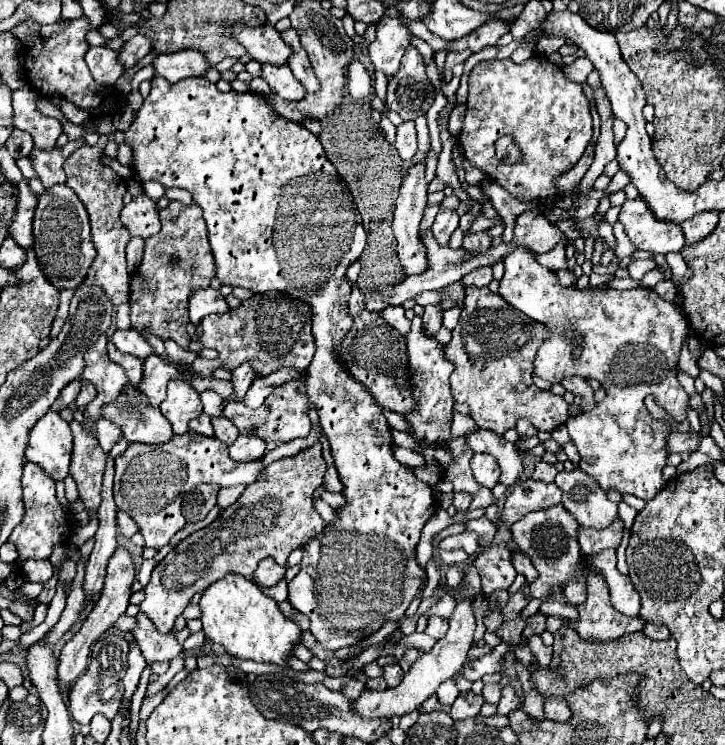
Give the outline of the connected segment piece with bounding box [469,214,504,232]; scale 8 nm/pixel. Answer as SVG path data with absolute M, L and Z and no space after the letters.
M482 214L479 215L470 227L470 232L485 231L495 225L504 225L503 219L497 215L494 219L488 219Z

